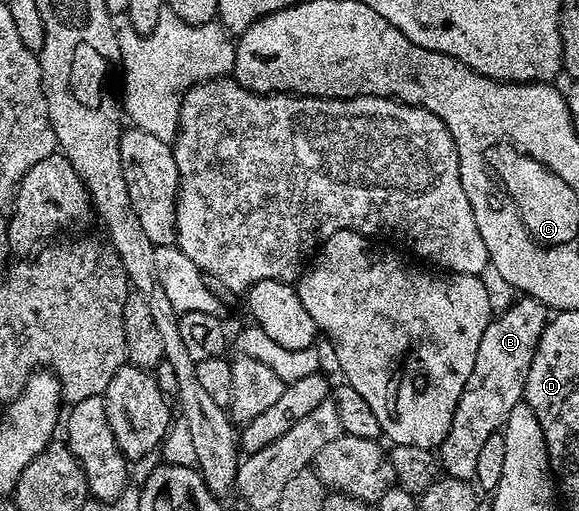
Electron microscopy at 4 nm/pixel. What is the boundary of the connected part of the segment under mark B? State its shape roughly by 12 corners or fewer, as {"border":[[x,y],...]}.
{"border":[[547,308],[491,318],[460,393],[441,470],[473,480],[480,448],[523,402]]}

